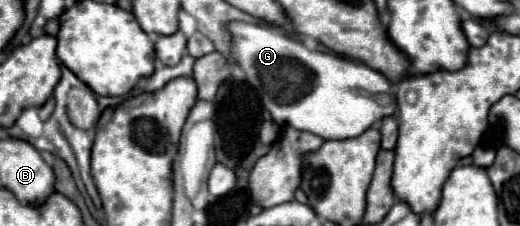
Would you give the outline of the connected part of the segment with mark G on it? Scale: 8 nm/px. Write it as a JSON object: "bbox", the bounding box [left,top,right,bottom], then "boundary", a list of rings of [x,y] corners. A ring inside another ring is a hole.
{"bbox":[228,22,396,140],"boundary":[[[230,22],[228,30],[232,34],[232,56],[238,66],[246,72],[248,82],[258,88],[258,96],[264,108],[272,114],[276,124],[292,126],[302,132],[312,132],[324,140],[344,140],[360,136],[364,130],[382,118],[396,114],[396,96],[390,88],[390,82],[384,74],[364,66],[362,62],[352,62],[342,56],[308,50],[302,42],[296,42],[270,26],[248,24],[248,22]]]}

